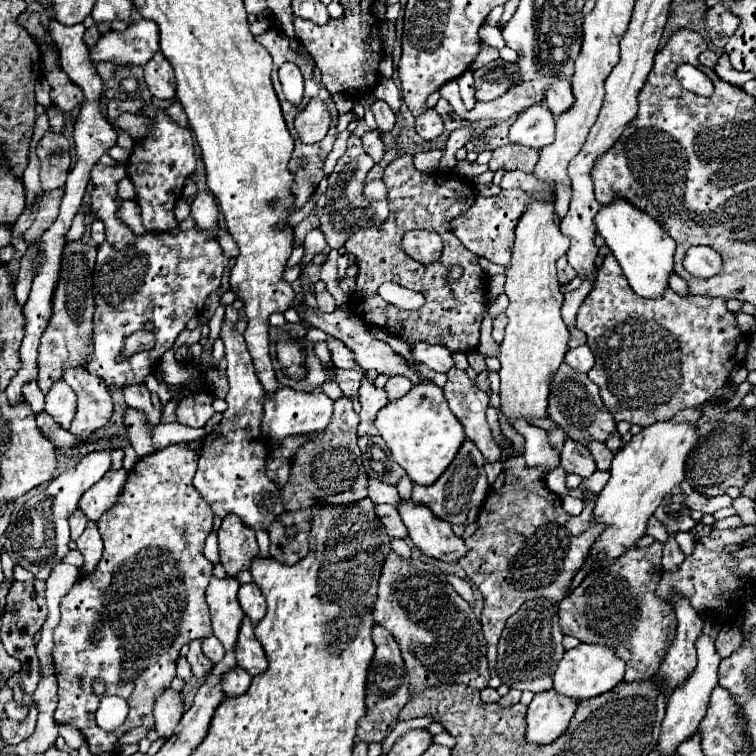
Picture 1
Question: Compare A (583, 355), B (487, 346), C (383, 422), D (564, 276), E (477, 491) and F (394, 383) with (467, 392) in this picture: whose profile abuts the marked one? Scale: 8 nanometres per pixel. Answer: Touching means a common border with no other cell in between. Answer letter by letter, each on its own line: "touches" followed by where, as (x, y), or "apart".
A: apart
B: apart
C: touches (453, 413)
D: apart
E: touches (477, 448)
F: apart

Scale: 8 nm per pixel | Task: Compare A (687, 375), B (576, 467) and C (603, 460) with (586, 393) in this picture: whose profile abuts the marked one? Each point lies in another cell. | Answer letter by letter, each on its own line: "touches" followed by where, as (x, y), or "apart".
A: touches (601, 398)
B: touches (577, 442)
C: touches (596, 441)

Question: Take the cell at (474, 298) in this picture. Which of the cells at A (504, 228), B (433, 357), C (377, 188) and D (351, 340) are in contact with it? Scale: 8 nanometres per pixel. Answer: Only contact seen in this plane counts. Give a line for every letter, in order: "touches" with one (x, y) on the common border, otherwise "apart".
A: touches (455, 234)
B: touches (433, 344)
C: touches (386, 186)
D: touches (359, 317)

